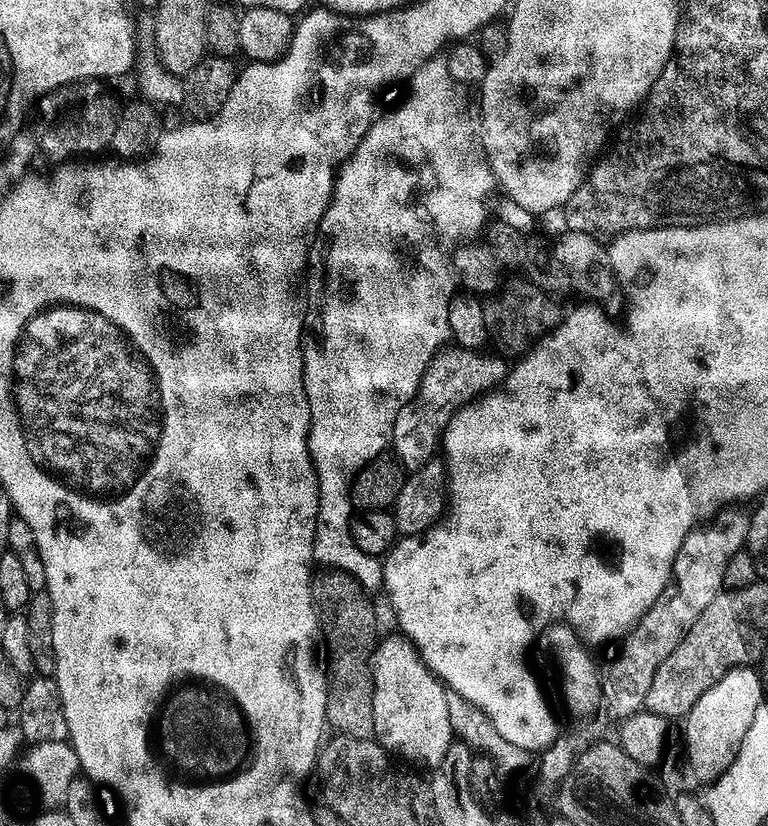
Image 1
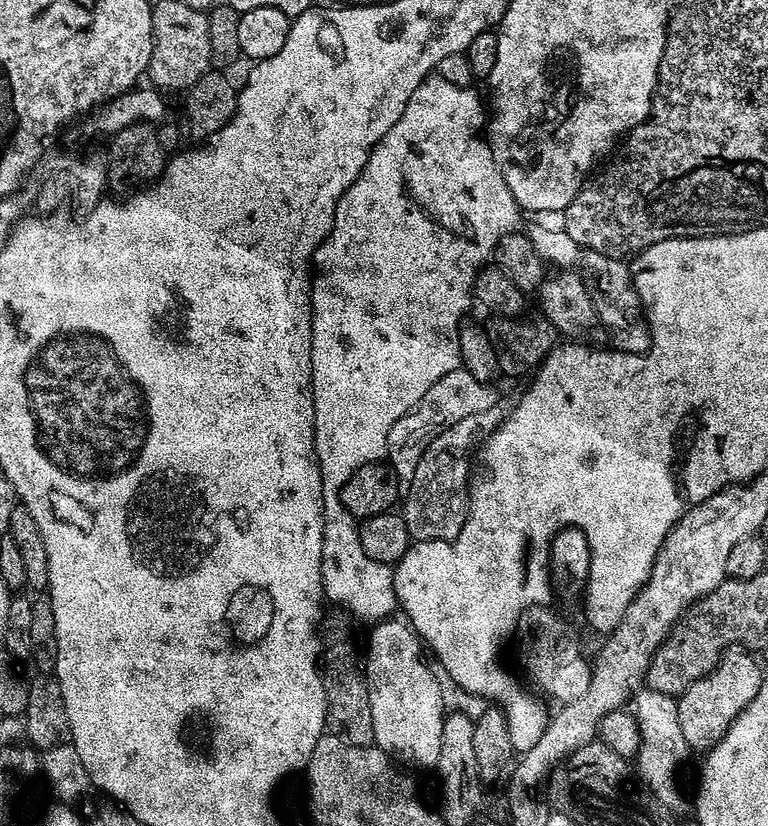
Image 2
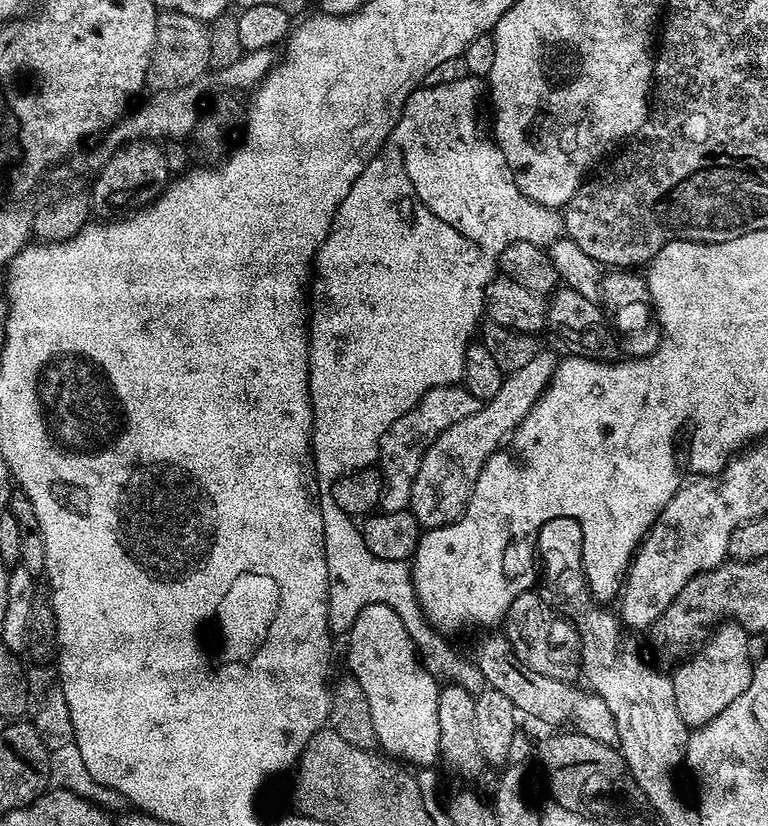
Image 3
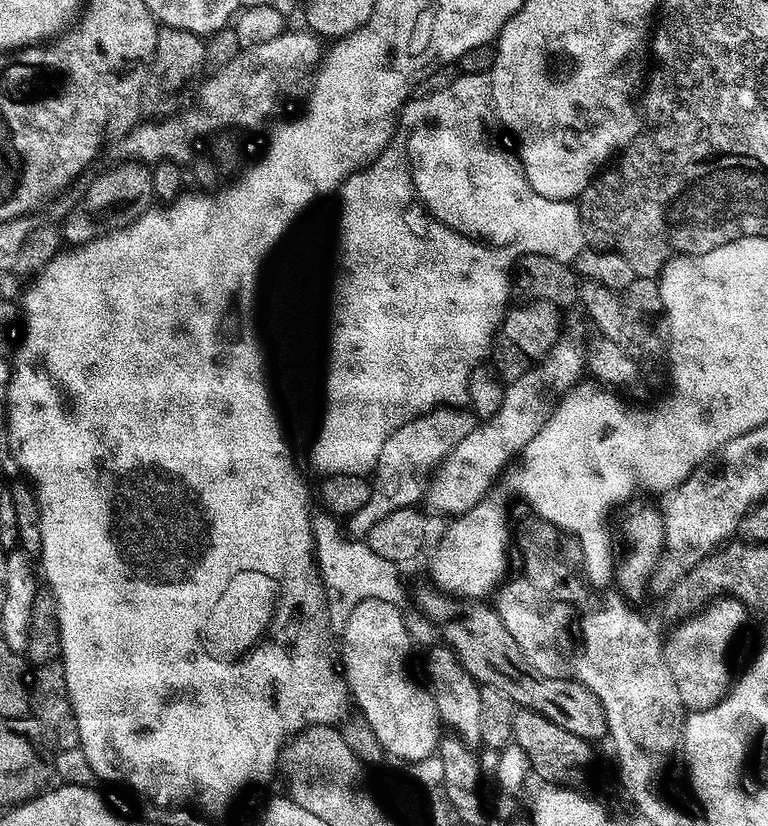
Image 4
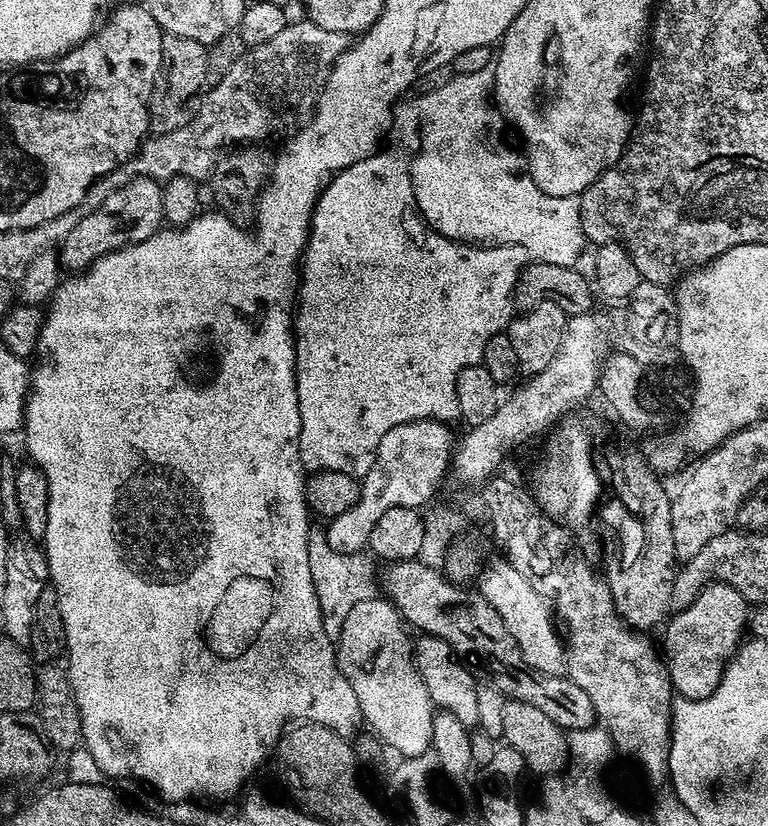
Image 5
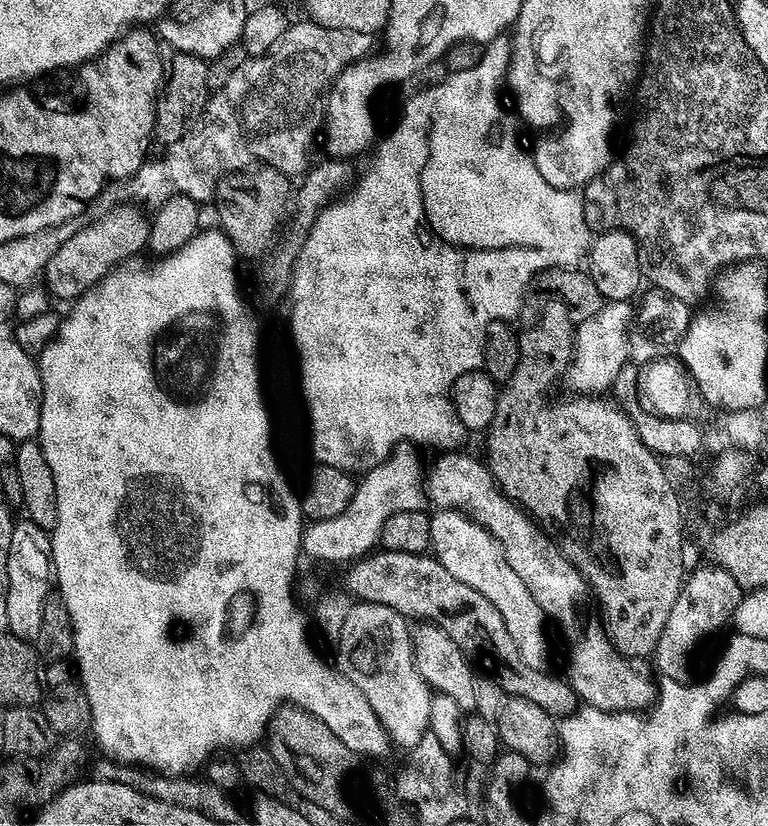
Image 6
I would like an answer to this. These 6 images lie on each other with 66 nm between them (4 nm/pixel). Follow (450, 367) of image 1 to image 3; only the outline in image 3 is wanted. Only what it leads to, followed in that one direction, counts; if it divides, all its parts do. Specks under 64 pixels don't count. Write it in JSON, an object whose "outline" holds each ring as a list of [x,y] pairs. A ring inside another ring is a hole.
{"outline":[[[459,383],[447,384],[441,388],[432,388],[402,418],[398,418],[386,430],[380,440],[378,471],[384,482],[380,491],[379,511],[402,512],[408,508],[408,499],[412,493],[412,483],[418,474],[418,466],[422,462],[424,452],[454,422],[462,422],[462,418],[470,418],[481,406],[481,400],[474,398],[470,390]]]}

